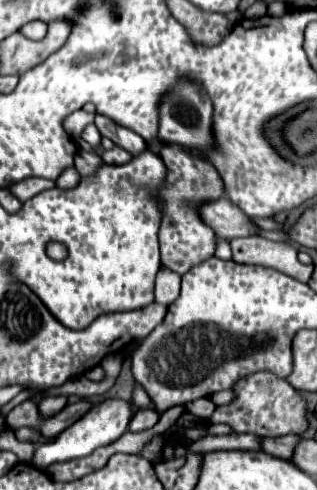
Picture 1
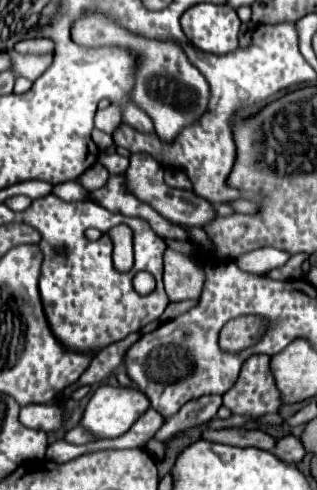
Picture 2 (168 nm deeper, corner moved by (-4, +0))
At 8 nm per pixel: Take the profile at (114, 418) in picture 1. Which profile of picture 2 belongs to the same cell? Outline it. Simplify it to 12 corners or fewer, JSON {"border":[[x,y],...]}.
{"border":[[100,385],[82,427],[124,435],[150,409],[136,387]]}

